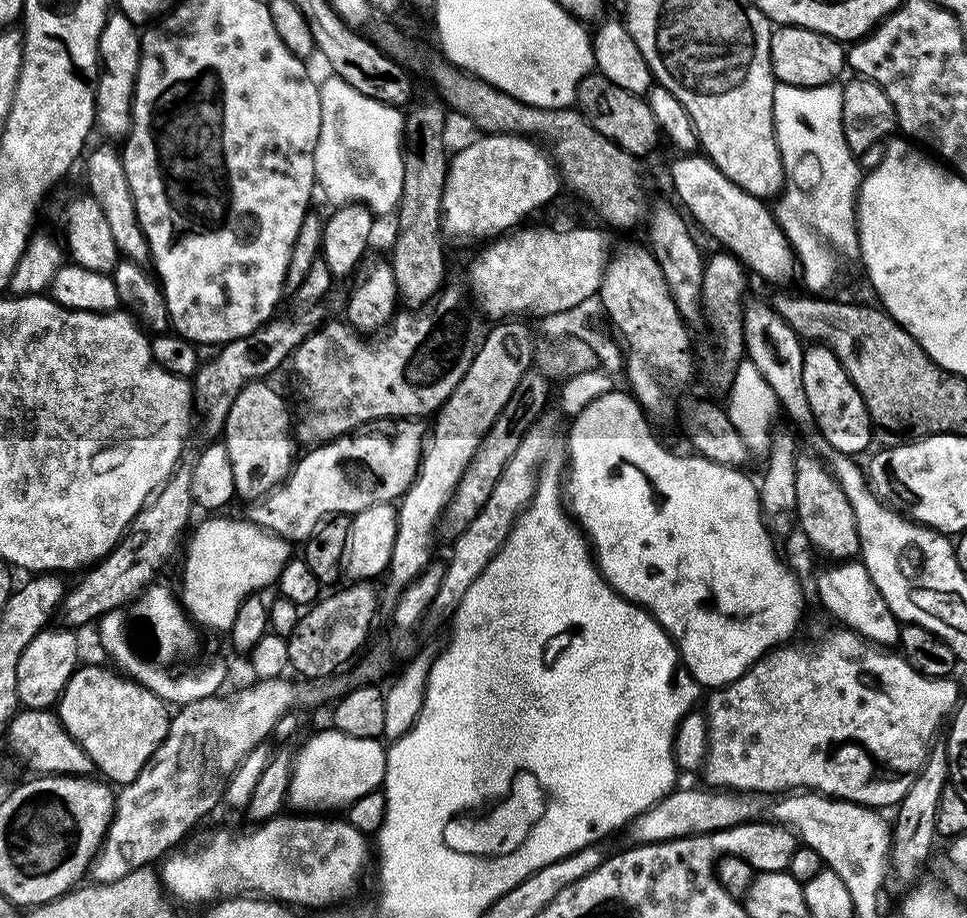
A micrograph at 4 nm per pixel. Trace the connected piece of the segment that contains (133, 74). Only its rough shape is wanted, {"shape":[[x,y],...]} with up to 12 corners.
{"shape":[[119,10],[100,35],[96,124],[132,124],[141,29]]}

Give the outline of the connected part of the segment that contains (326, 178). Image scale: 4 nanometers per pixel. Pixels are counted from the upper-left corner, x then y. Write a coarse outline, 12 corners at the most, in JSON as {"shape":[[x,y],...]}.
{"shape":[[320,86],[317,185],[333,205],[399,207],[403,111]]}

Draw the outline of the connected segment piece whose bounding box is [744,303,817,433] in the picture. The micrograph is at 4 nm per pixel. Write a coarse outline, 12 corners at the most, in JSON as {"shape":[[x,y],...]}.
{"shape":[[771,303],[744,309],[747,359],[782,412],[817,431],[801,337]]}

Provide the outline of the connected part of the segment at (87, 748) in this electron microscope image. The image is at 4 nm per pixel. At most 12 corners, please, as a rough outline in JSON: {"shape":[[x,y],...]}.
{"shape":[[100,664],[77,667],[58,719],[123,786],[166,738],[163,698]]}

